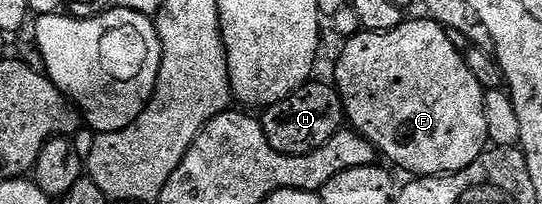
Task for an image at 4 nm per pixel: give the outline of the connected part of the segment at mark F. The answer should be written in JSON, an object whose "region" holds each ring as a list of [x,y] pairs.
{"region":[[[420,17],[410,21],[402,21],[398,27],[391,29],[387,33],[375,33],[374,31],[362,31],[359,35],[353,35],[351,38],[344,40],[345,48],[341,51],[341,56],[337,59],[337,68],[334,69],[333,75],[337,94],[341,96],[345,106],[346,120],[351,124],[352,130],[357,134],[369,140],[374,148],[382,156],[385,155],[393,163],[398,163],[405,171],[413,171],[414,176],[428,177],[430,175],[448,175],[454,171],[461,171],[464,167],[469,167],[481,156],[482,151],[486,150],[489,143],[489,134],[487,133],[487,117],[485,116],[485,93],[484,87],[475,81],[471,69],[467,69],[464,54],[452,43],[450,32],[446,31],[439,23],[434,23],[428,17]]]}

